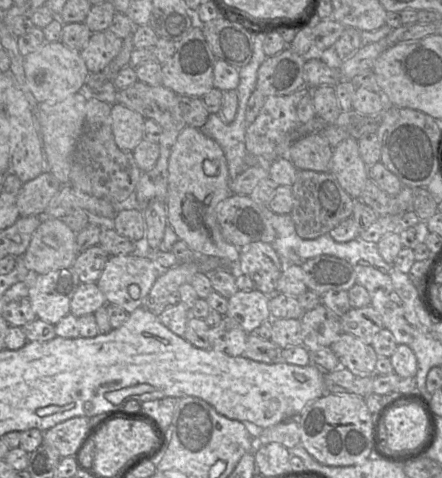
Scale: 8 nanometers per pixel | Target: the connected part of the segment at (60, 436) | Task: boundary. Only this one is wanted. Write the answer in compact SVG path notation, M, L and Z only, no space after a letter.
M70 418L43 432L43 443L54 449L61 458L73 458L90 427L90 418Z

